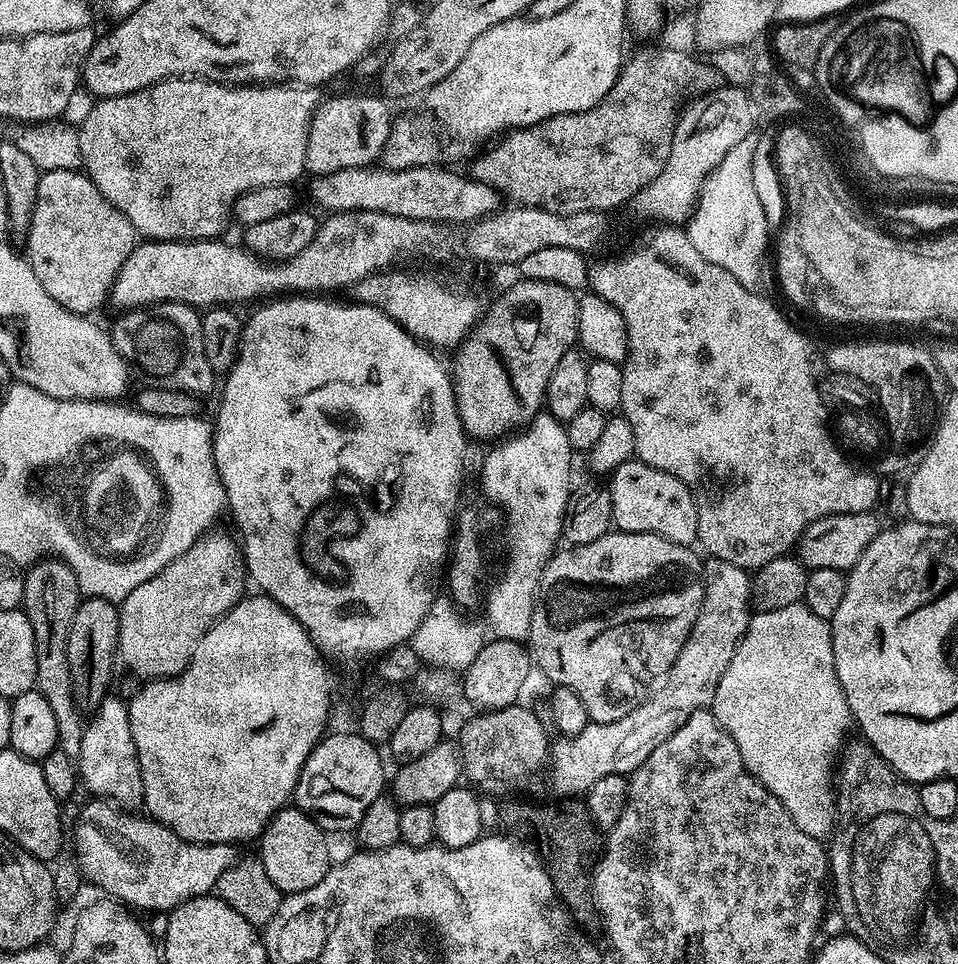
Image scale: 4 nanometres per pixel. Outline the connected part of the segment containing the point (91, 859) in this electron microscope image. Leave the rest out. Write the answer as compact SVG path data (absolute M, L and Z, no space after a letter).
M99 798L89 801L76 820L74 864L87 883L100 888L104 894L129 909L141 908L144 912L167 914L190 898L209 895L215 889L218 878L222 878L222 874L237 859L237 849L233 845L192 844L189 840L178 838L178 834L154 819L136 816L140 814L121 810L117 805Z

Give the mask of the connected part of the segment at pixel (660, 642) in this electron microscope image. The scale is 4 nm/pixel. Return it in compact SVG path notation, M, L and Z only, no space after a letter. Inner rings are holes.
M610 530L602 534L602 538L594 538L594 542L577 544L557 551L548 559L548 564L542 570L540 585L536 591L534 610L530 618L530 630L526 648L531 655L531 663L549 680L549 685L566 690L574 690L582 706L586 706L589 721L594 724L609 724L618 722L618 718L626 718L630 710L634 710L644 701L646 689L644 684L659 681L670 670L670 666L678 658L690 630L700 613L700 603L704 597L704 582L702 579L702 560L692 553L693 549L686 544L675 544L658 534L649 532L622 532Z

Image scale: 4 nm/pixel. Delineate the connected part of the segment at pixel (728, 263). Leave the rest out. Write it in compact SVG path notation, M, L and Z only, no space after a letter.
M755 131L746 134L730 154L718 162L718 166L700 187L700 199L692 209L686 231L690 242L694 242L698 254L714 266L722 266L726 274L734 274L742 286L757 287L760 280L760 259L768 244L768 216L756 189L756 151L760 148L759 135Z

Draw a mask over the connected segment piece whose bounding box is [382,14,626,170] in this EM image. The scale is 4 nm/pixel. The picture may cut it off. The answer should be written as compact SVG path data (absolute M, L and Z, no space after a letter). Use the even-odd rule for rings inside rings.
M524 14L513 20L498 22L498 26L490 26L490 30L474 38L462 62L458 62L458 66L454 66L454 70L450 70L450 74L442 78L442 82L423 93L419 101L421 104L413 112L404 112L393 119L392 129L382 153L383 167L406 170L435 165L439 161L436 159L440 156L440 143L443 140L452 140L454 155L472 156L476 147L486 143L491 136L499 137L501 134L518 128L529 128L567 112L585 112L598 106L598 102L602 102L602 98L610 94L620 76L622 61L625 59L624 38L626 28L616 28L614 32L604 34L588 32L588 36L586 32L582 32L580 36L578 32L554 32L554 18L529 18Z

